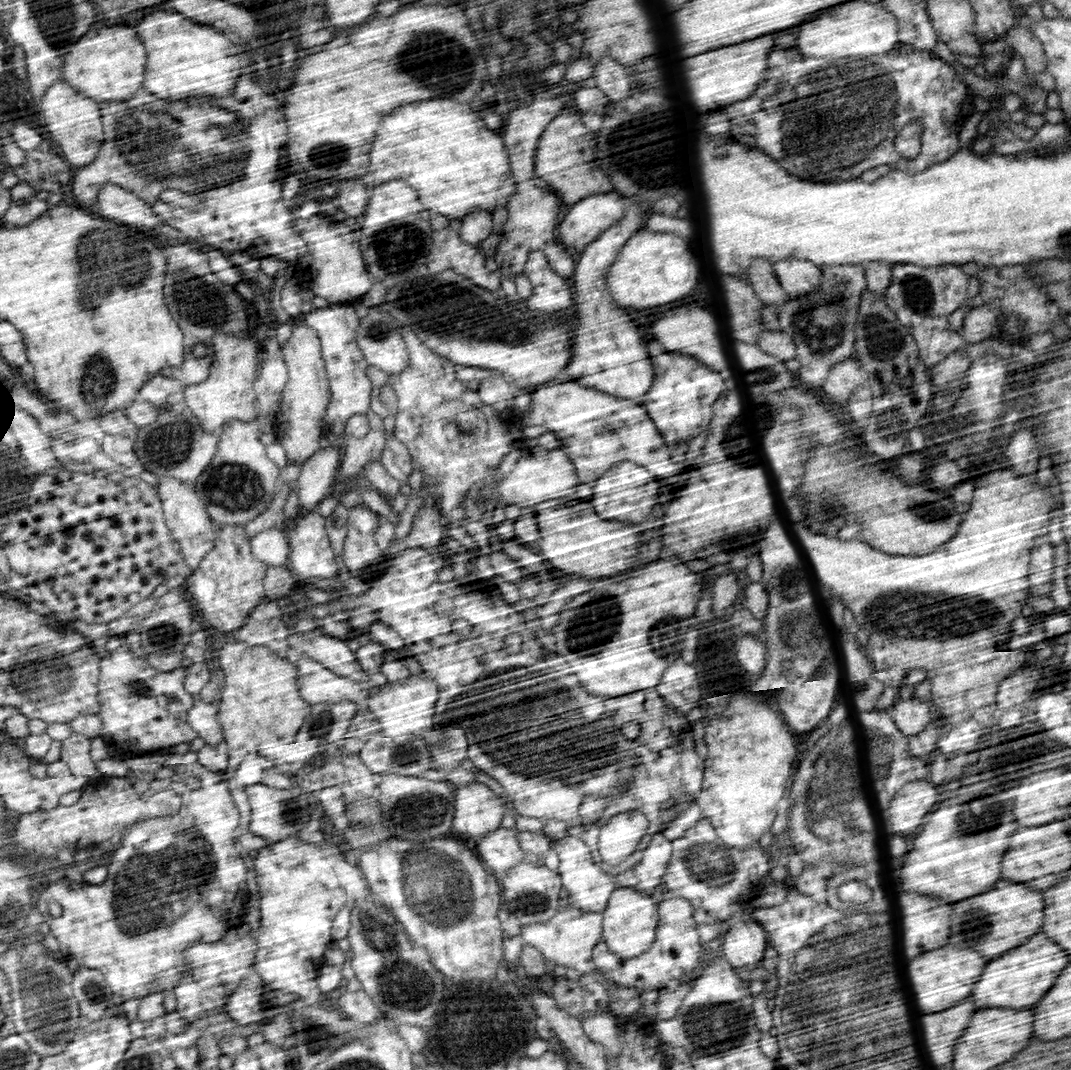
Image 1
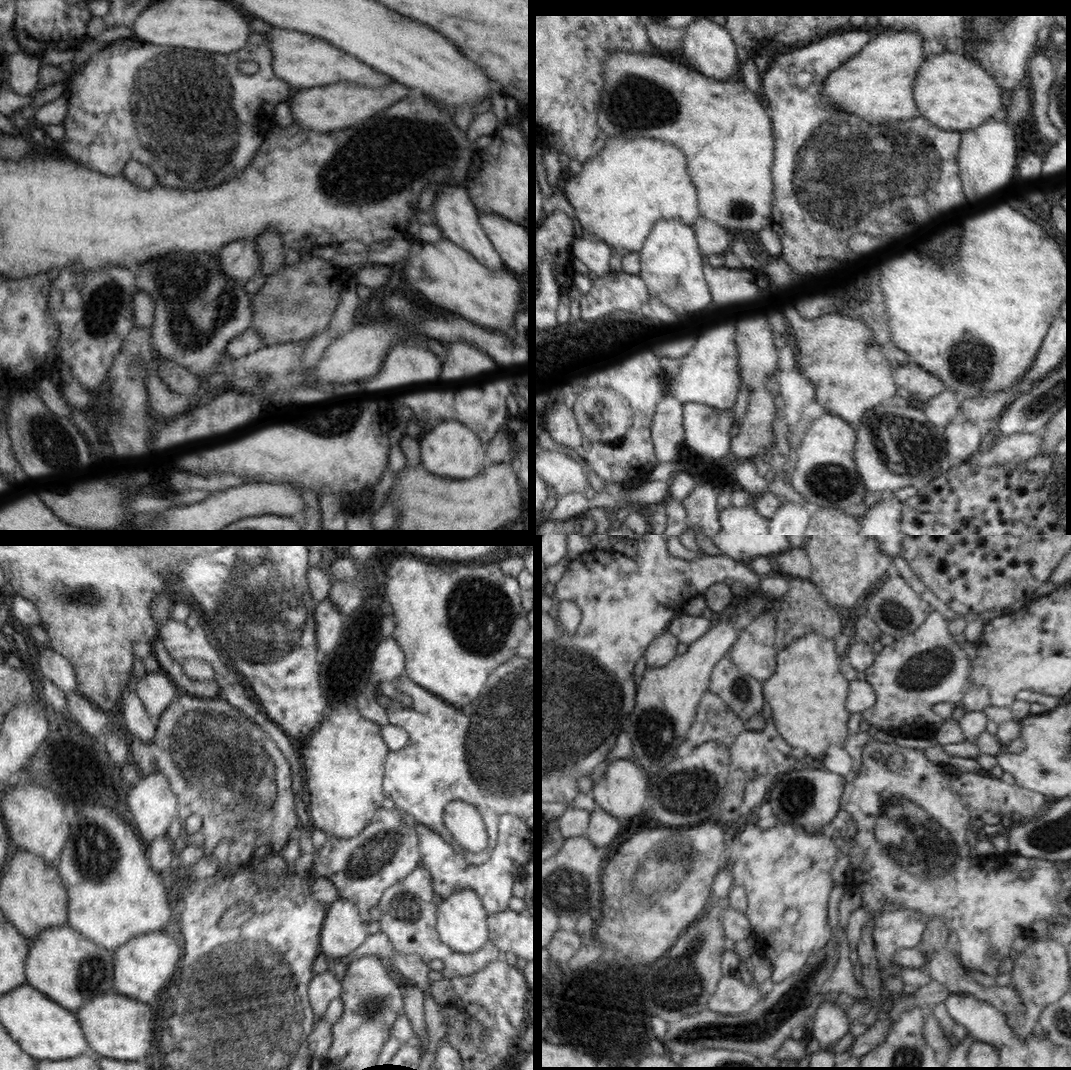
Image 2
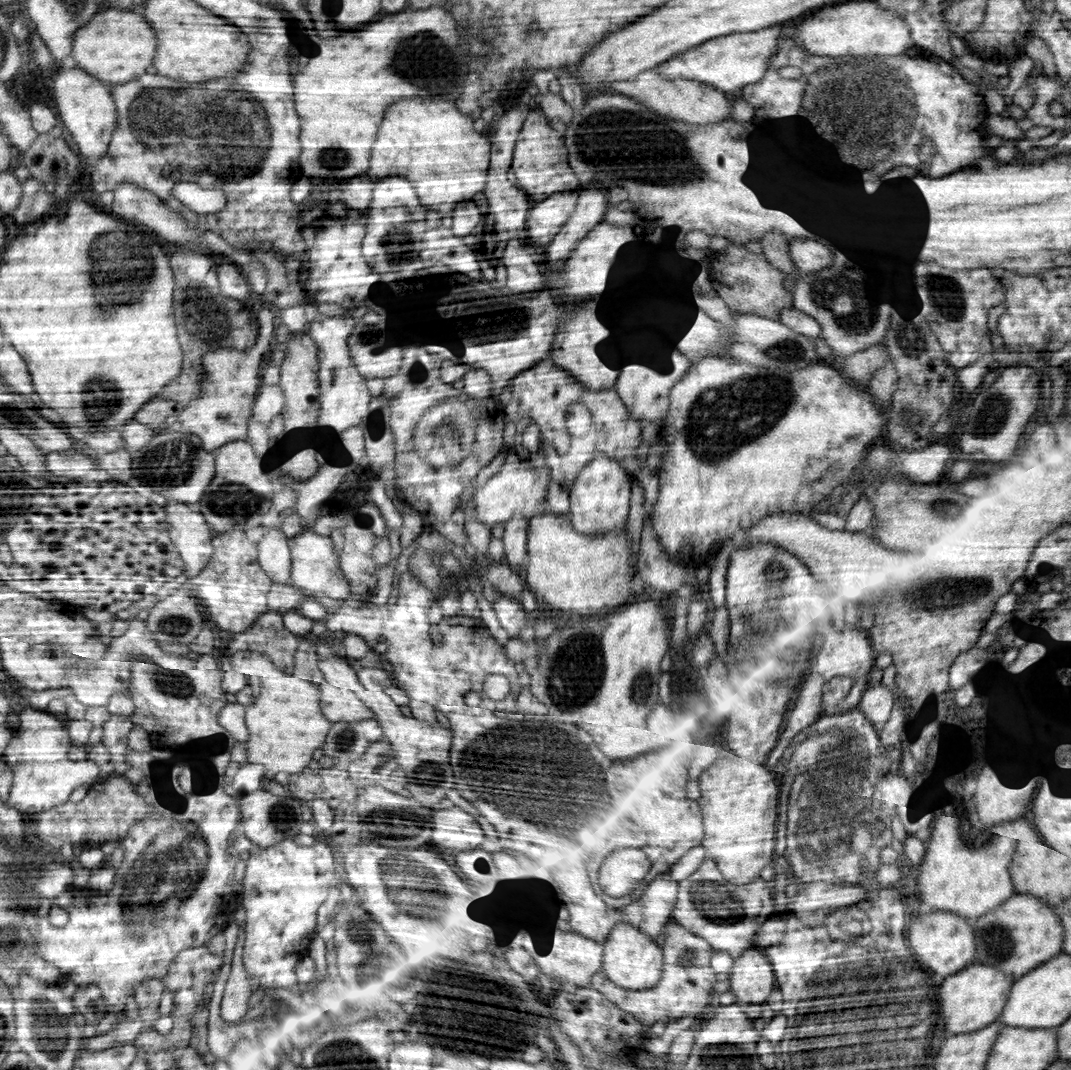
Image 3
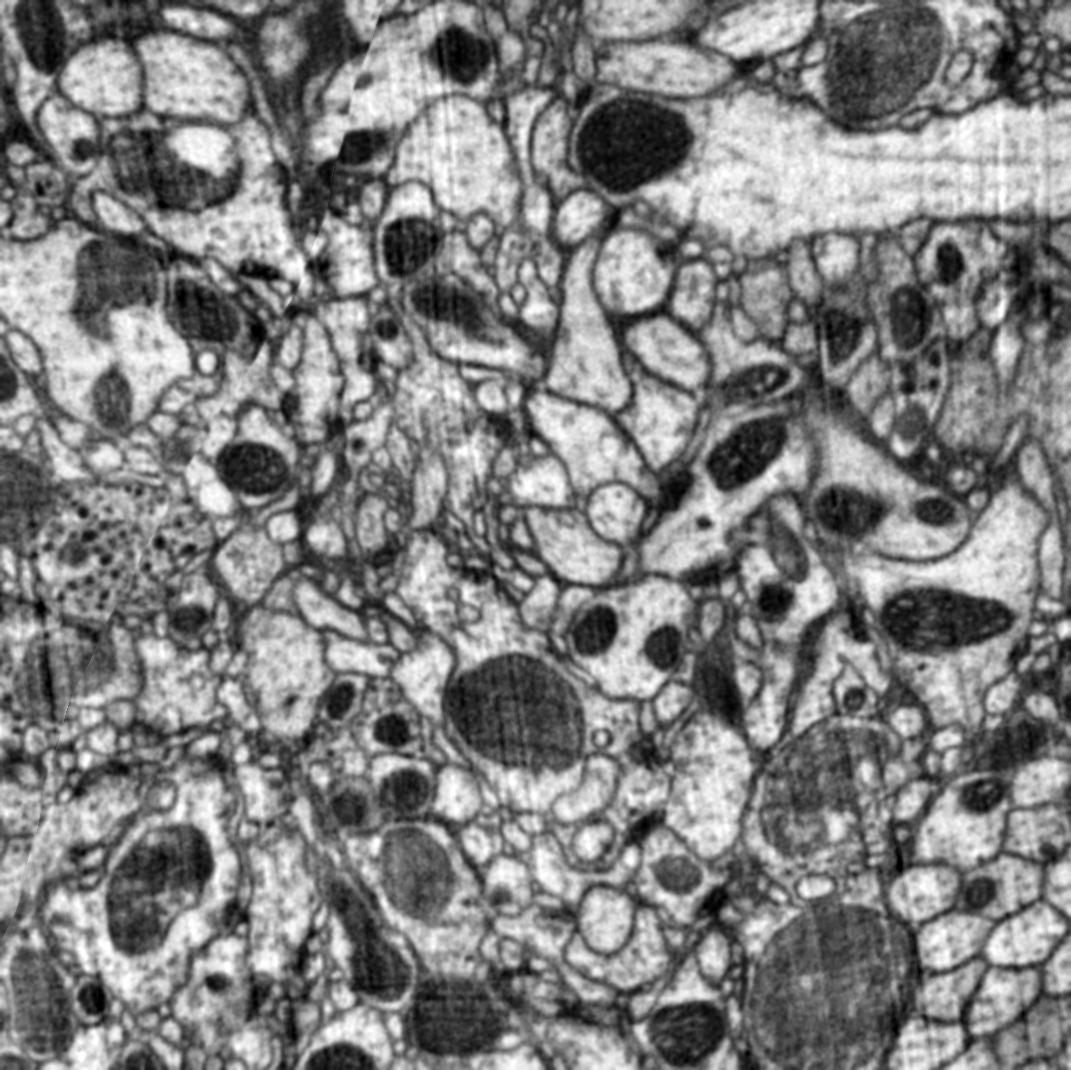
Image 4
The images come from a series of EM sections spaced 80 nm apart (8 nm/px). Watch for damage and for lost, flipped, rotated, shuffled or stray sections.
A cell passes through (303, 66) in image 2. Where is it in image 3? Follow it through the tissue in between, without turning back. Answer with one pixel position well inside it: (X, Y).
(726, 64)

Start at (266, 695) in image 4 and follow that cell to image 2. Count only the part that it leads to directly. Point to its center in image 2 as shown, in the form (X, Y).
(808, 693)

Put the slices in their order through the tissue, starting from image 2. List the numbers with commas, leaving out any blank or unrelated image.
2, 3, 1, 4

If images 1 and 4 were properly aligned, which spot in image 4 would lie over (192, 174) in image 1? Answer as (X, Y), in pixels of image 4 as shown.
(192, 190)

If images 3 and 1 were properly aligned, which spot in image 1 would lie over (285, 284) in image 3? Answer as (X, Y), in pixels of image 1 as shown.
(281, 276)

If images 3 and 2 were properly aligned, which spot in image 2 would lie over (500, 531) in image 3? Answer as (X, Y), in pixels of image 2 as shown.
(553, 495)

